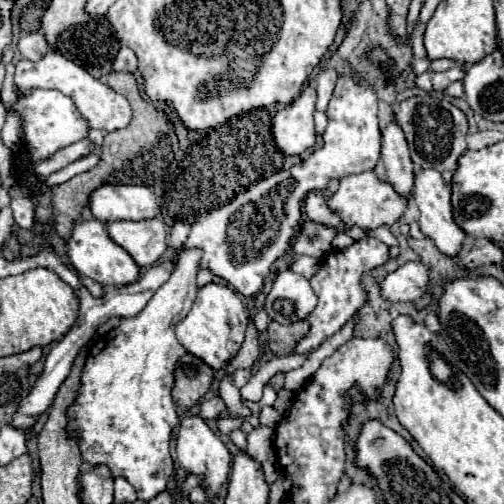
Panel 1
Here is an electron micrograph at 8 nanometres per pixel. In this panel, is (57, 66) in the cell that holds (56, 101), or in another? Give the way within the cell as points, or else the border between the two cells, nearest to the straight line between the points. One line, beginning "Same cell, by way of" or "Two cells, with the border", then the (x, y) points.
Two cells, with the border (17, 91), (23, 92), (41, 88), (63, 92), (74, 100), (74, 104), (76, 104), (82, 116), (88, 121), (89, 129)

